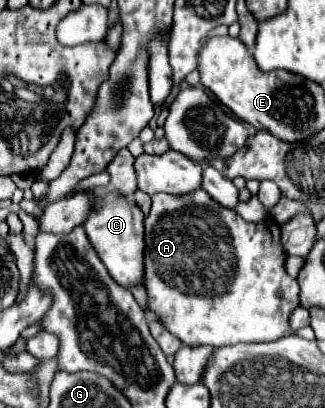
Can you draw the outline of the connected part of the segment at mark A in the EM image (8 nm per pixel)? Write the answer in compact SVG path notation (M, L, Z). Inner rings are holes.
M198 190L190 192L186 196L168 196L168 194L156 194L152 196L152 208L148 216L144 218L144 288L148 292L148 312L156 314L156 318L164 324L168 332L172 332L176 338L182 340L186 346L200 346L208 344L212 348L222 348L222 346L232 346L240 342L272 342L278 340L280 336L288 334L288 318L290 312L300 304L298 300L298 282L296 278L290 278L284 270L286 262L286 252L280 244L280 226L276 220L268 218L264 222L246 222L242 216L236 214L236 210L224 208L216 200L208 196L208 192Z

